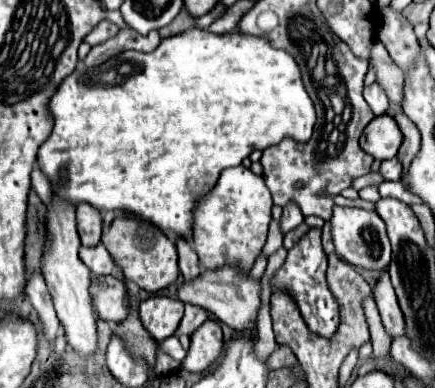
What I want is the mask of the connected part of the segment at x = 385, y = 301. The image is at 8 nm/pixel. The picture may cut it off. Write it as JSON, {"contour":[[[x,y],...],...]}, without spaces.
{"contour":[[[383,272],[373,288],[373,298],[375,298],[375,304],[377,304],[377,310],[381,314],[381,320],[387,328],[387,332],[391,336],[403,336],[405,334],[405,320],[403,320],[403,312],[397,304],[397,296],[395,296],[395,290],[391,286],[391,280],[389,280],[389,274]]]}

